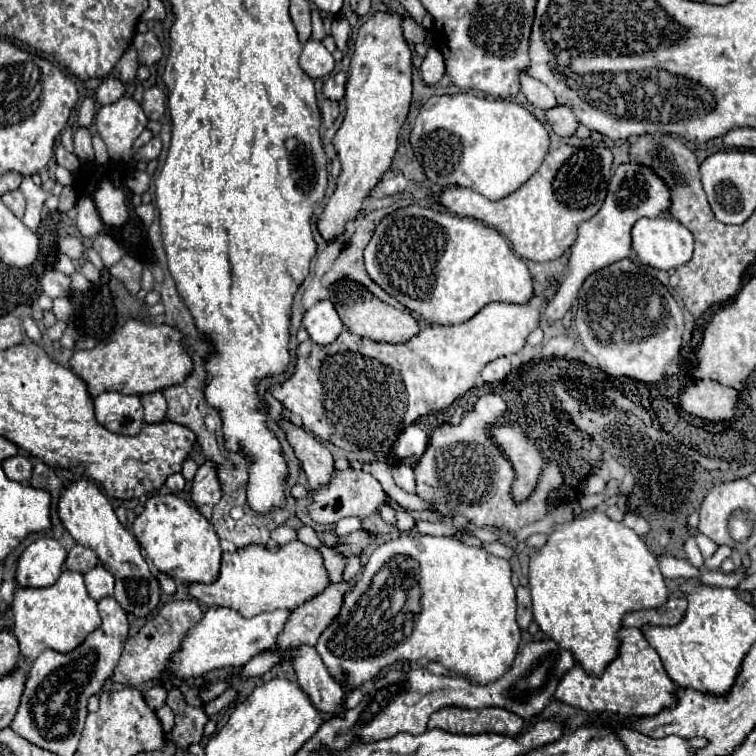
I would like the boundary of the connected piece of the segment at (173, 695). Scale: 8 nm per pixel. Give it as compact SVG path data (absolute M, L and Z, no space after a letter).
M171 686L167 692L167 706L175 714L175 728L167 734L167 746L175 750L187 750L189 744L195 744L203 736L203 726L209 720L203 708L193 708L185 702L185 696L179 688Z

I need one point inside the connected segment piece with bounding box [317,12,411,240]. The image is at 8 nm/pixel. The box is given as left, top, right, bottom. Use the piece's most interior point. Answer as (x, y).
(378, 94)

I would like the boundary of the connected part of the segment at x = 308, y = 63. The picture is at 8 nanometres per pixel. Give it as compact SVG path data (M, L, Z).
M309 40L303 46L303 54L301 54L301 68L311 76L311 78L323 78L327 74L333 72L333 56L331 52L315 40Z

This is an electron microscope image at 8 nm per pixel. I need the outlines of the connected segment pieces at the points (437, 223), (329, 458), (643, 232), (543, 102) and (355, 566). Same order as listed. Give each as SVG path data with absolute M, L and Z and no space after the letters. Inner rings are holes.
M421 206L399 208L381 220L369 246L365 248L365 266L369 276L397 302L423 316L427 322L445 326L471 320L483 306L491 302L527 304L533 298L533 278L527 264L509 248L507 240L497 230L471 218Z
M281 422L281 428L285 430L289 442L295 448L297 458L303 464L311 490L327 486L331 482L331 476L335 470L333 454L321 444L321 440L317 440L315 436L311 436L311 432L305 432L299 426L295 426L291 422Z
M641 218L631 228L631 248L637 260L645 266L659 270L673 270L687 264L693 256L693 234L673 218Z
M521 74L521 92L527 96L527 100L537 106L537 108L553 108L557 106L557 100L553 96L553 92L539 80L531 78L529 74Z
M351 556L349 562L347 562L347 566L345 566L343 578L345 578L345 580L353 580L353 578L359 574L359 570L361 570L361 560L359 560L359 556Z

